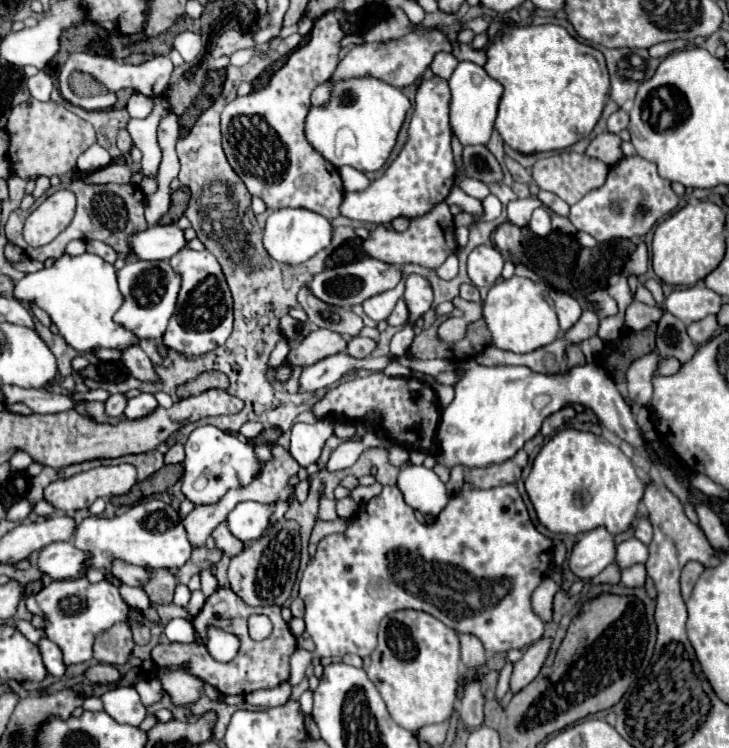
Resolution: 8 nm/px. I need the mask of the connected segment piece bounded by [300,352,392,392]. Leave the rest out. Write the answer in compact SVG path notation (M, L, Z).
M338 352L332 356L322 358L320 362L304 368L300 376L300 392L314 392L320 388L326 388L340 380L344 374L356 372L356 370L372 370L372 372L382 372L388 364L392 362L392 356L382 356L382 358L354 358L346 352Z

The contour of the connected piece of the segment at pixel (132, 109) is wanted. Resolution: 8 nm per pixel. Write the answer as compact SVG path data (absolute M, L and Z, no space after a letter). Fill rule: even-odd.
M132 94L126 104L126 110L132 118L148 118L152 108L154 108L154 100L144 94Z

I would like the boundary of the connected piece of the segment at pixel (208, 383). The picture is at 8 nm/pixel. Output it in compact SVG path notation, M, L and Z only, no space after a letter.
M204 372L198 378L178 386L178 398L188 398L188 396L196 396L202 394L210 388L220 388L220 390L228 390L228 378L222 372Z

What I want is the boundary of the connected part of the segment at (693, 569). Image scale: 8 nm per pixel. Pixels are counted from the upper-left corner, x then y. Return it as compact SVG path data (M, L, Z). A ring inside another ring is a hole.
M688 562L688 564L684 566L684 570L682 570L682 580L680 580L684 600L688 600L688 596L690 596L692 588L694 588L694 584L696 584L696 580L700 578L702 572L704 572L704 566L702 566L700 562Z

